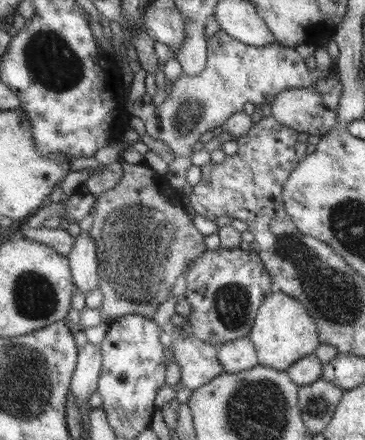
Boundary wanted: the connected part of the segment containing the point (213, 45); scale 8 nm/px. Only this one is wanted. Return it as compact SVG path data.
M217 31L214 33L214 35L209 39L207 42L207 48L206 48L206 62L205 62L205 69L199 73L197 77L189 77L181 74L181 77L177 78L175 80L175 83L171 84L171 93L169 95L166 95L164 100L159 105L153 105L153 103L149 102L148 100L144 100L142 102L129 102L126 100L122 101L122 106L133 116L137 116L137 118L140 118L144 124L145 132L147 132L147 136L150 136L153 140L160 140L163 142L163 144L167 145L167 148L170 150L171 154L174 156L191 156L193 154L193 151L191 148L193 148L193 144L199 140L199 136L207 131L212 131L216 126L220 126L224 124L225 120L227 120L233 113L239 112L243 110L243 104L245 102L251 102L252 104L263 104L263 102L270 103L273 100L273 97L281 91L287 90L287 89L294 89L297 87L304 87L304 86L311 86L319 80L319 78L327 78L331 77L335 74L333 71L329 71L331 69L331 66L327 68L326 72L320 72L316 68L314 70L307 70L307 66L304 64L303 58L295 51L293 48L289 48L286 46L281 46L277 41L270 42L269 44L266 44L263 48L256 47L256 46L249 46L246 44L243 44L242 42L239 42L238 40L235 40L234 38L231 38L228 34L225 34L224 32Z

